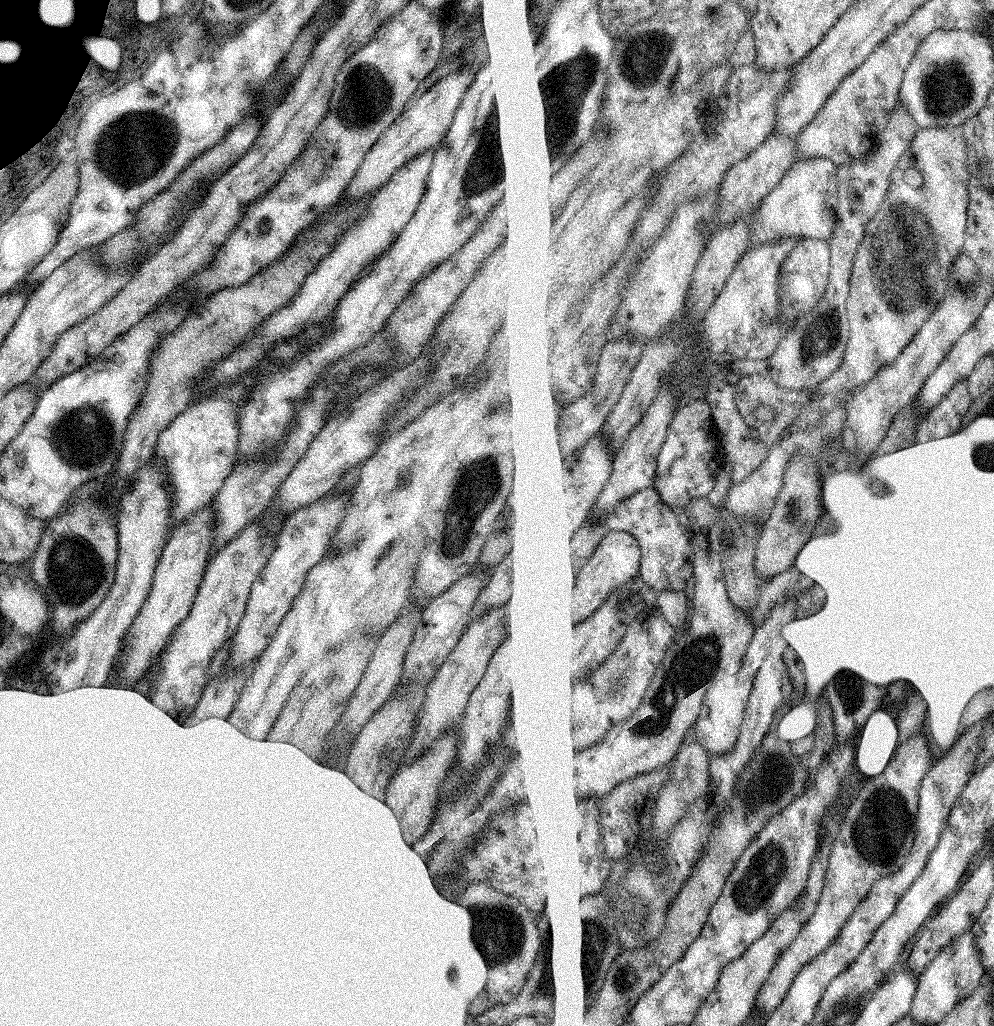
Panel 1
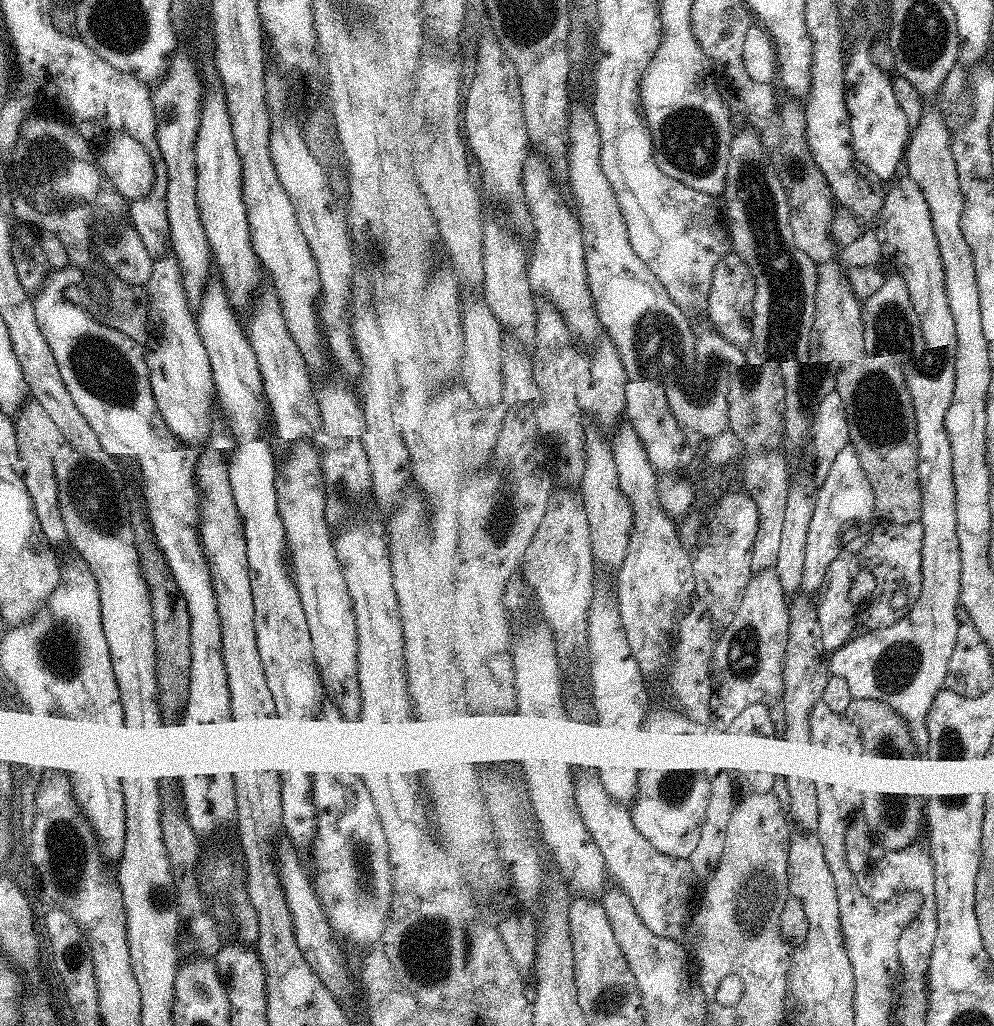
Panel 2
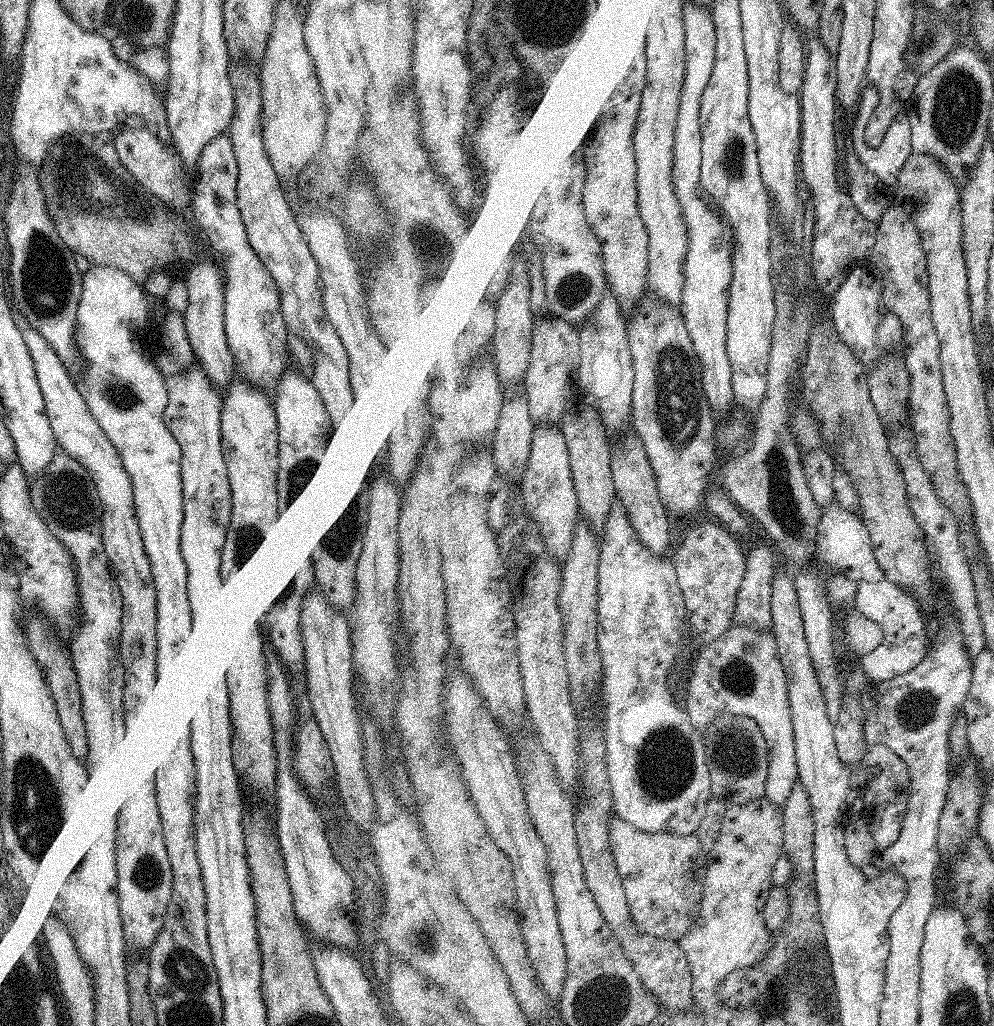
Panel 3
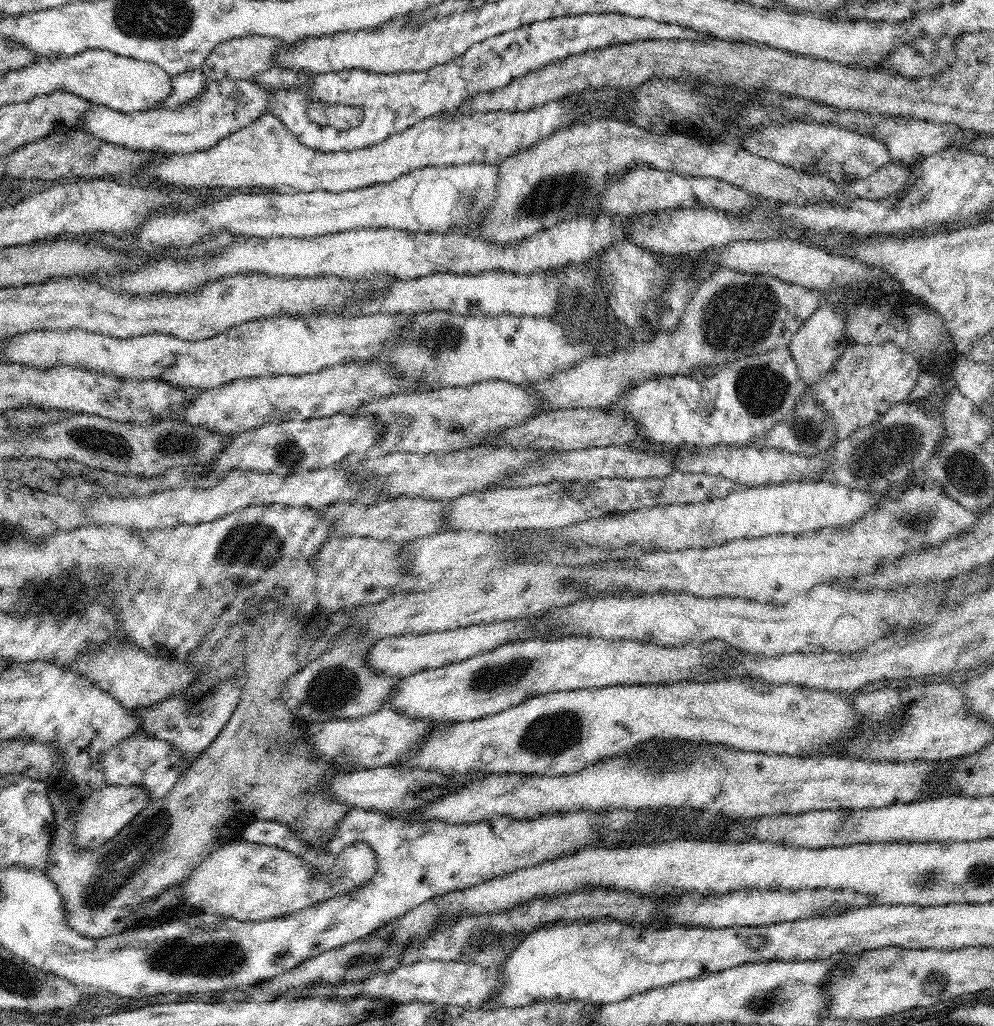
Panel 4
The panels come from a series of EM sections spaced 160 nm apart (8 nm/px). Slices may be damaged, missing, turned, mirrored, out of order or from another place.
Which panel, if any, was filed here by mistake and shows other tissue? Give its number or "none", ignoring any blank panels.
none

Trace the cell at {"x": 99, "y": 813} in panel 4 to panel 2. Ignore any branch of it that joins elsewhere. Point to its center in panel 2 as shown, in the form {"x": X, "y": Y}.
{"x": 122, "y": 158}

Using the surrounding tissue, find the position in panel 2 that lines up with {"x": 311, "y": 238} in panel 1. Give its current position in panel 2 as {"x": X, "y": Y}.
{"x": 229, "y": 673}

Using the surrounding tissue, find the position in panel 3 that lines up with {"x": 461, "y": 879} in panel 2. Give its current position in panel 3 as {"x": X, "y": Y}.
{"x": 449, "y": 866}

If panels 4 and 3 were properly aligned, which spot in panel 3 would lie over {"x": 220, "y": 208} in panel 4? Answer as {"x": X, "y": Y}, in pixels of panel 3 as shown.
{"x": 792, "y": 195}

